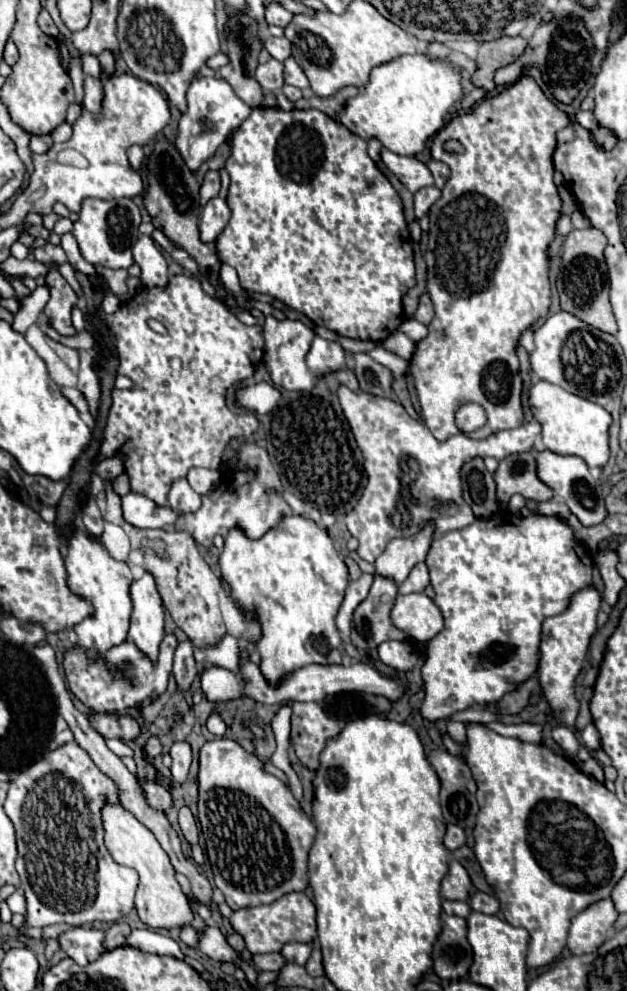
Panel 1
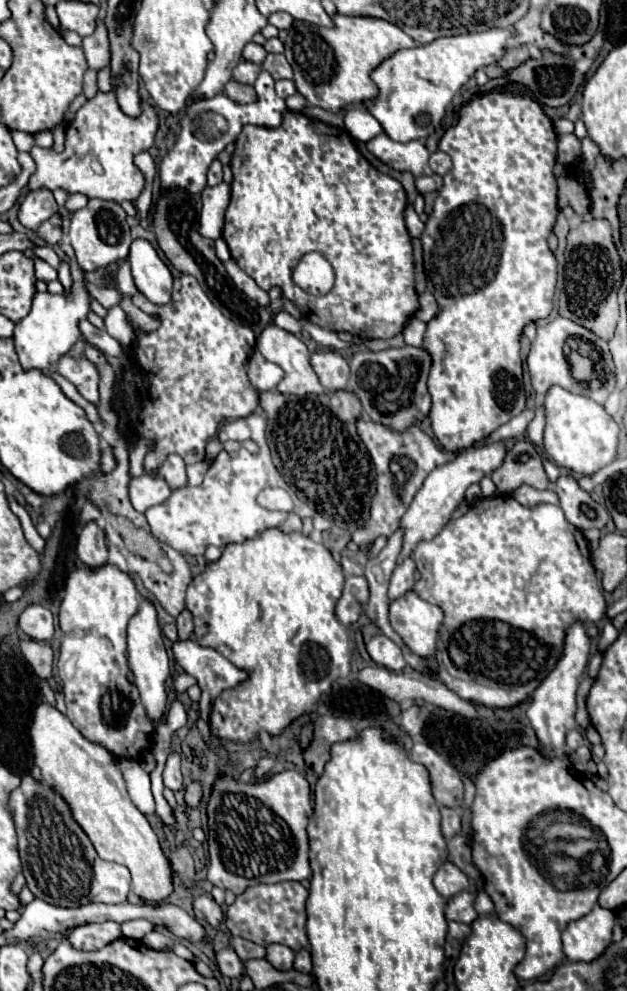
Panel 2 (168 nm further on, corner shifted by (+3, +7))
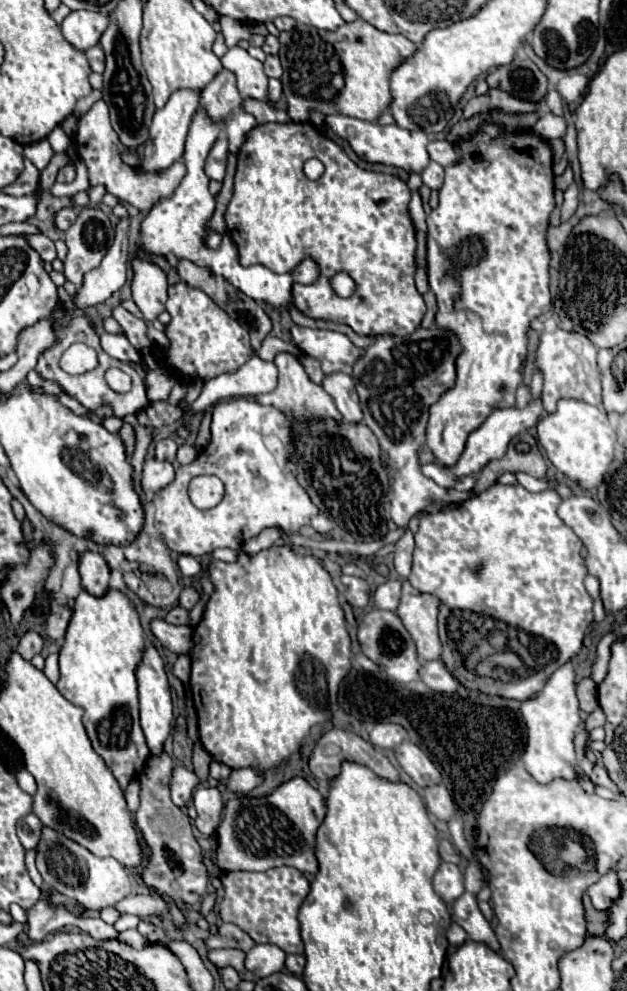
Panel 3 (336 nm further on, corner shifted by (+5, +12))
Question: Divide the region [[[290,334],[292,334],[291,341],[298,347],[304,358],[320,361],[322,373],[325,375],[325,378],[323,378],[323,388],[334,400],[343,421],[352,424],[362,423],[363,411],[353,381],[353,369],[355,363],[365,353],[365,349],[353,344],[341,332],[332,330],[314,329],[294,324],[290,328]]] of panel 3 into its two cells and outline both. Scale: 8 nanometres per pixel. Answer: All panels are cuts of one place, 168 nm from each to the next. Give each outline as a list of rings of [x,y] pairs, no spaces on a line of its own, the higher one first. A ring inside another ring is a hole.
[[[294,324],[290,328],[292,342],[304,358],[320,361],[324,375],[344,373],[353,377],[353,369],[358,359],[365,353],[350,339],[332,330],[314,329]]]
[[[344,373],[325,375],[323,388],[334,400],[339,414],[346,423],[362,423],[363,411],[353,377]]]

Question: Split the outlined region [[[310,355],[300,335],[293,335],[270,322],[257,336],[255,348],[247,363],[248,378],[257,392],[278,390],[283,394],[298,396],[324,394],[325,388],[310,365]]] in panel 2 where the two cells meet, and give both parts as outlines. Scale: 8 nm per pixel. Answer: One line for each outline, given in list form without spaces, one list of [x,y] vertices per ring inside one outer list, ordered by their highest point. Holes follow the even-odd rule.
[[[270,322],[270,324],[261,331],[261,334],[257,336],[255,348],[258,349],[268,361],[276,363],[276,365],[284,371],[282,380],[278,382],[278,392],[298,396],[325,393],[325,388],[320,384],[318,375],[314,373],[310,365],[311,353],[300,335],[293,335]]]
[[[254,348],[247,363],[247,375],[257,392],[275,391],[282,380],[284,371],[281,367],[268,361],[258,349]]]

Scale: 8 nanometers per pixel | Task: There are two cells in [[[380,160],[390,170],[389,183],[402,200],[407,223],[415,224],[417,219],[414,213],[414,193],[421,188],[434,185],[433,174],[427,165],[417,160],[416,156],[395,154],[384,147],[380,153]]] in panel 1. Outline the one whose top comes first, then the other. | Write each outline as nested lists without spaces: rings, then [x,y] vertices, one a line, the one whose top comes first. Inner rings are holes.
[[[382,147],[380,160],[411,193],[434,185],[433,174],[427,165],[417,160],[416,156],[395,154],[395,152]]]
[[[393,173],[388,175],[389,183],[393,185],[395,191],[398,192],[404,207],[404,215],[408,224],[413,225],[417,222],[414,213],[414,193],[411,193],[403,183],[399,182],[399,179],[395,177]]]

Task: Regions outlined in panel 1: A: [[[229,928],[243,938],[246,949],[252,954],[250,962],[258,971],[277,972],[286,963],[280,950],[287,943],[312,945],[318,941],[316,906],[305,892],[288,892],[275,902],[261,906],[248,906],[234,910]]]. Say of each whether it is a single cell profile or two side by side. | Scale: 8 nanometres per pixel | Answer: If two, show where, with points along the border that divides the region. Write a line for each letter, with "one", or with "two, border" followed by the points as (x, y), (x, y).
A: two, border (279, 952), (254, 953), (252, 955)

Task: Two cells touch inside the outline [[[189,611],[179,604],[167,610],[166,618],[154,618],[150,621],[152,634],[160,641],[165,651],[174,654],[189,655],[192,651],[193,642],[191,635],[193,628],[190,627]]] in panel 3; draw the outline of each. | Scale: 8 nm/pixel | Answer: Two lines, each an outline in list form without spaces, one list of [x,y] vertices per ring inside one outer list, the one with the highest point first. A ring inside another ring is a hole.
[[[179,604],[174,605],[172,609],[167,610],[166,622],[174,625],[190,626],[189,611],[182,608]]]
[[[154,618],[150,621],[152,634],[160,641],[165,651],[174,654],[189,655],[193,642],[191,635],[193,628],[190,626],[174,625],[166,622],[166,619]]]

